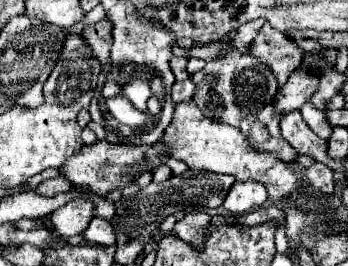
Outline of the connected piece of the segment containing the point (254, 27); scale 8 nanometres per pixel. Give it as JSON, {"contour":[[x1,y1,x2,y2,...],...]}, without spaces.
{"contour":[[256,18,254,22,248,22,248,24,240,26,240,28,236,28,236,36,234,36,234,40,232,40,232,46,234,46,236,50,244,52,246,44,250,44,250,42,254,40,254,36,260,32,260,28,262,28,264,24,266,24,264,18]]}

